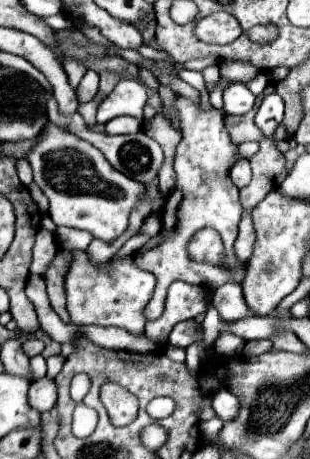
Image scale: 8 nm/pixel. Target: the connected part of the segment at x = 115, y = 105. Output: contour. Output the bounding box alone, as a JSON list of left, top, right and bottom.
[97,79,147,123]

